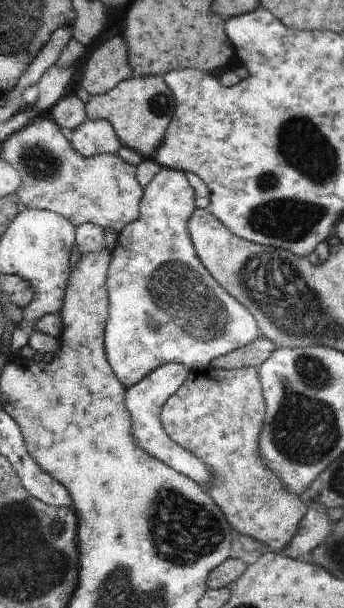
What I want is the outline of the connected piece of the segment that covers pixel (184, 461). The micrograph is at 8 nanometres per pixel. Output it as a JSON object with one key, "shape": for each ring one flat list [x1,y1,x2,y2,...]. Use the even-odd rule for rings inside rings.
{"shape":[[168,363,159,366,154,373,147,375,142,381,136,383,135,386,126,387,126,405,131,415,133,424,133,434,135,435,136,444,148,452,148,455,155,456,156,459,164,459,164,463,168,467,174,467,175,470,182,475,188,476,190,479,200,483,200,485,212,485,214,475,208,469,206,463,202,463,196,455,192,455,188,448,180,447,179,443,167,434,167,430,163,427,162,411,163,405,167,399,180,389,180,386,186,381,190,369,180,363]]}

